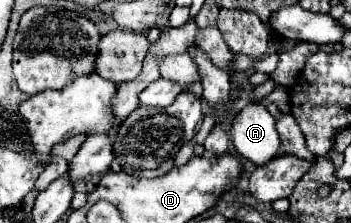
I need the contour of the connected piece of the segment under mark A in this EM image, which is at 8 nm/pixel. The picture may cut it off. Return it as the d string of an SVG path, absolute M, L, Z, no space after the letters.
M248 103L232 121L230 125L230 135L232 135L232 143L236 147L236 151L250 159L256 165L264 165L266 161L272 161L278 155L280 149L280 137L276 133L276 121L274 117L268 113L268 109L260 103Z

